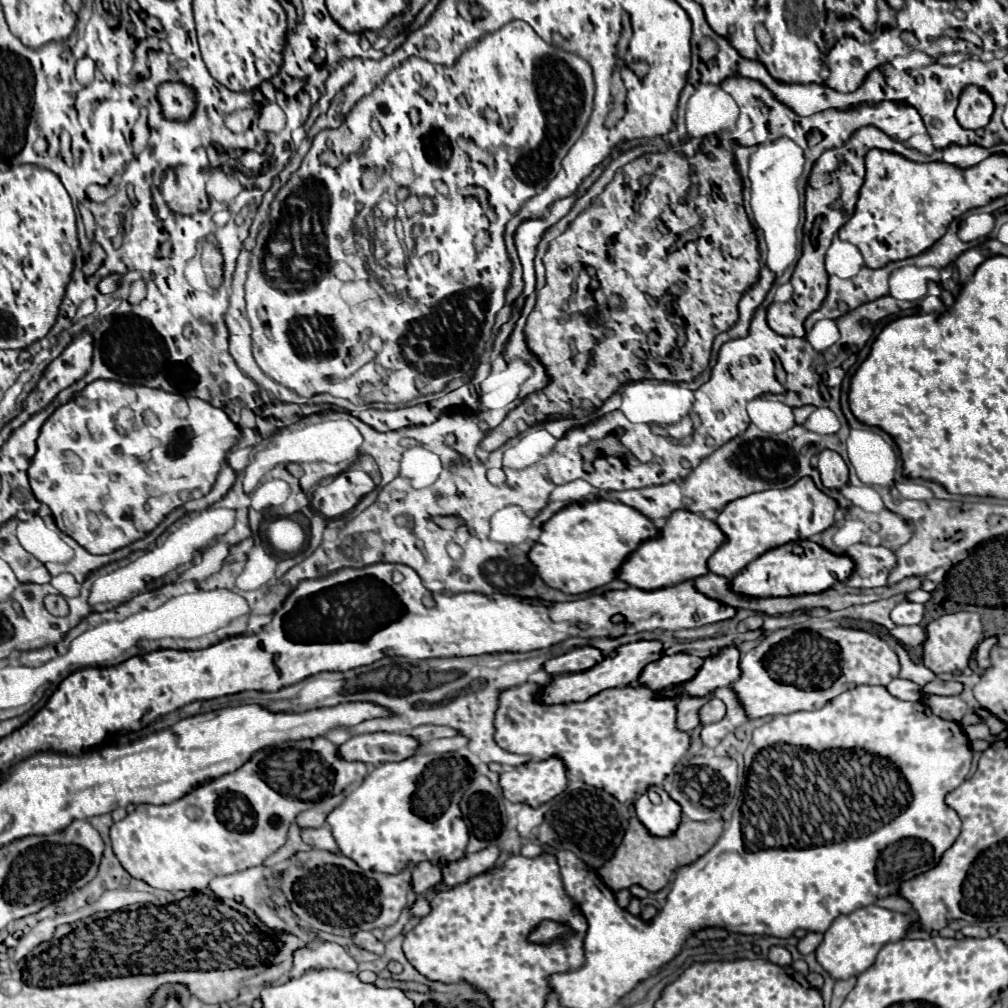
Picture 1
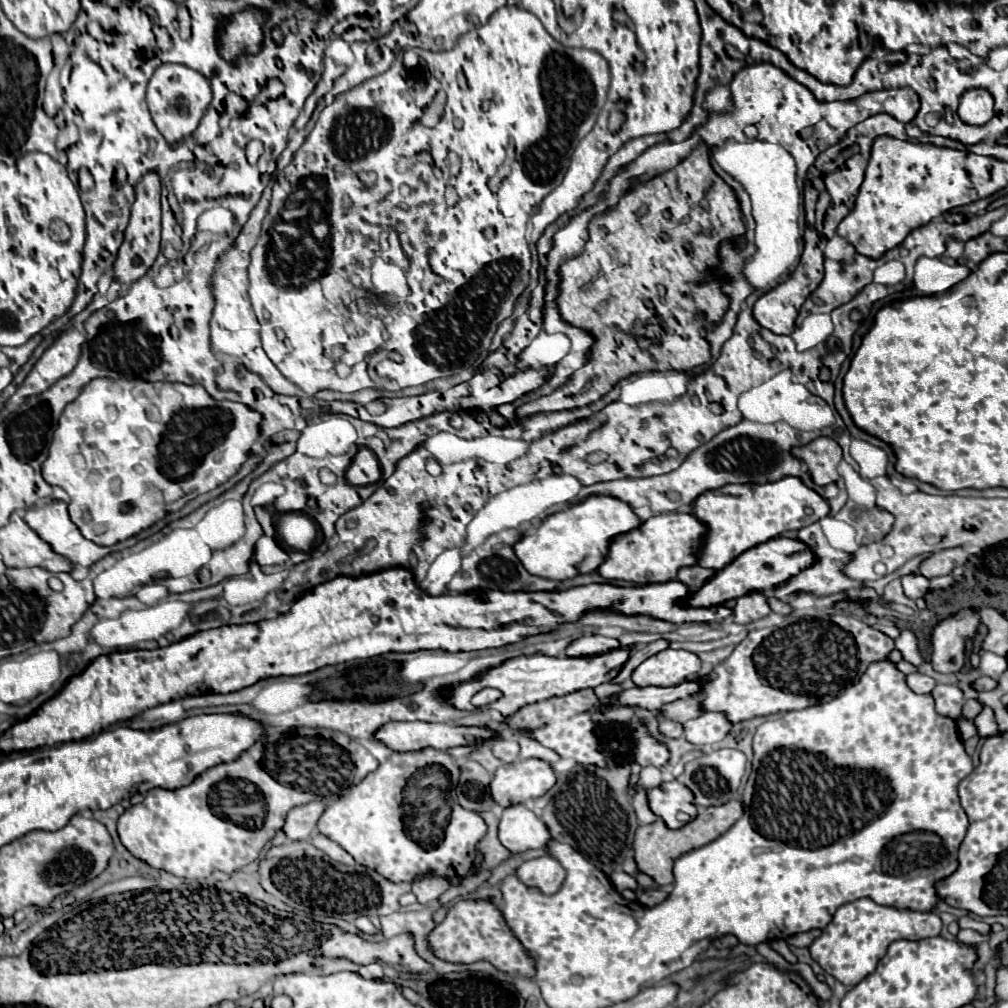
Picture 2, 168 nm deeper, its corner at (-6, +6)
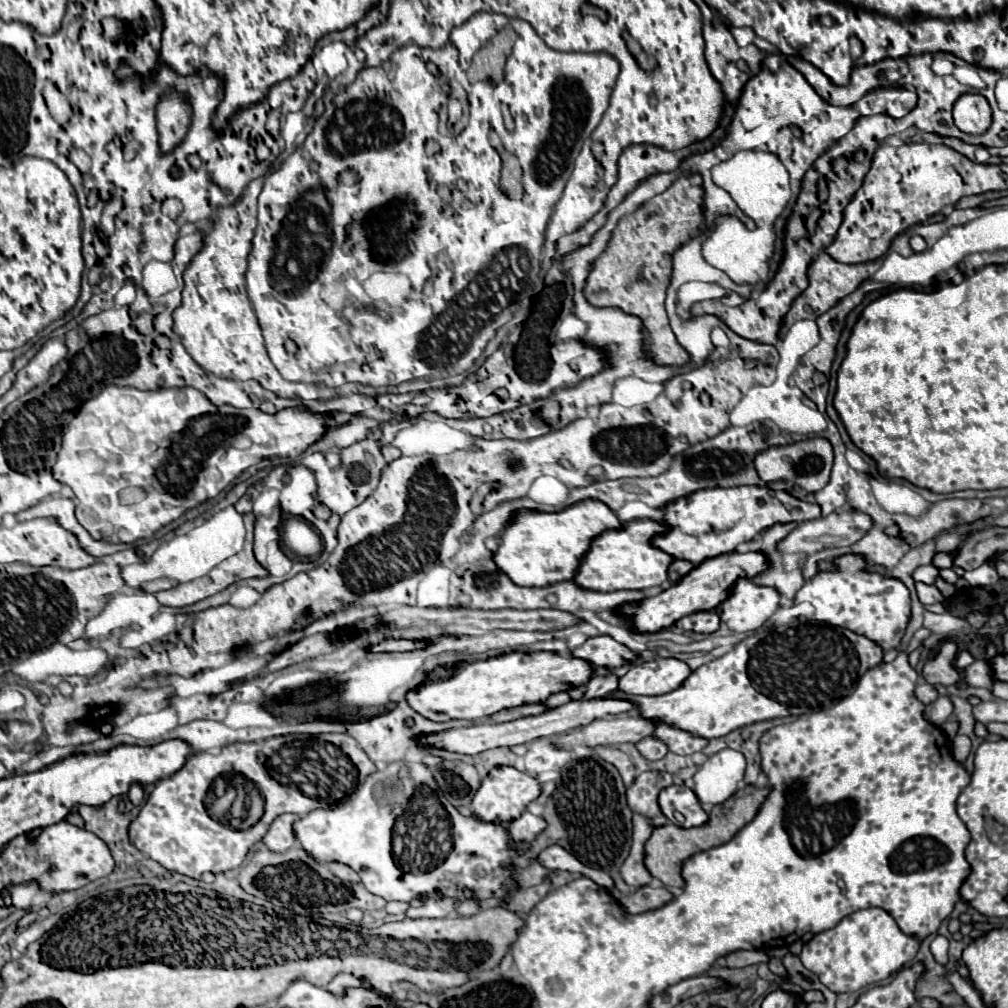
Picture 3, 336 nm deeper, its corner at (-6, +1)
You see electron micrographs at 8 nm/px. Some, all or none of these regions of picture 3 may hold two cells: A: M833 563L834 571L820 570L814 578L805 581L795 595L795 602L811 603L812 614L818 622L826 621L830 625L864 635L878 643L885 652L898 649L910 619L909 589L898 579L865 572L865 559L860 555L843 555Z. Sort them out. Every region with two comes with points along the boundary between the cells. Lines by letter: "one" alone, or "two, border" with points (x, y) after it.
A: one

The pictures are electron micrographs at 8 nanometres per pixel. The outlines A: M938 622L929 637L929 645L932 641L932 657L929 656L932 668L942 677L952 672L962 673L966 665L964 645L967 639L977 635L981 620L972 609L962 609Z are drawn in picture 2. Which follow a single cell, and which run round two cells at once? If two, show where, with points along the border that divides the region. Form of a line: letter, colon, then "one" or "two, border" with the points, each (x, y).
A: one

